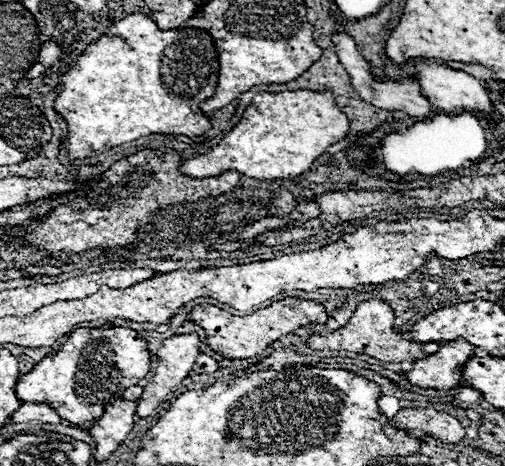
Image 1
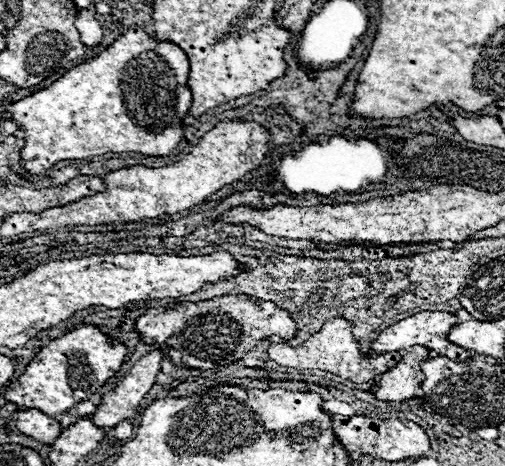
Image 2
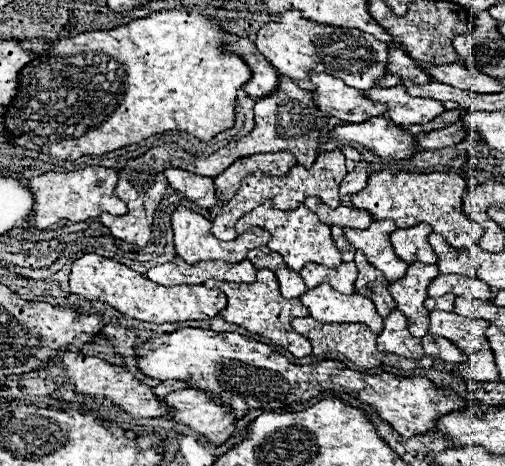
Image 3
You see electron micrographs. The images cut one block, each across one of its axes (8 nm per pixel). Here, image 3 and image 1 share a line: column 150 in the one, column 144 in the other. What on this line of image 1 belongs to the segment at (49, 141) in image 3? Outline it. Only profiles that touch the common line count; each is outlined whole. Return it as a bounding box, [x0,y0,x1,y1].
[54,14,218,158]

